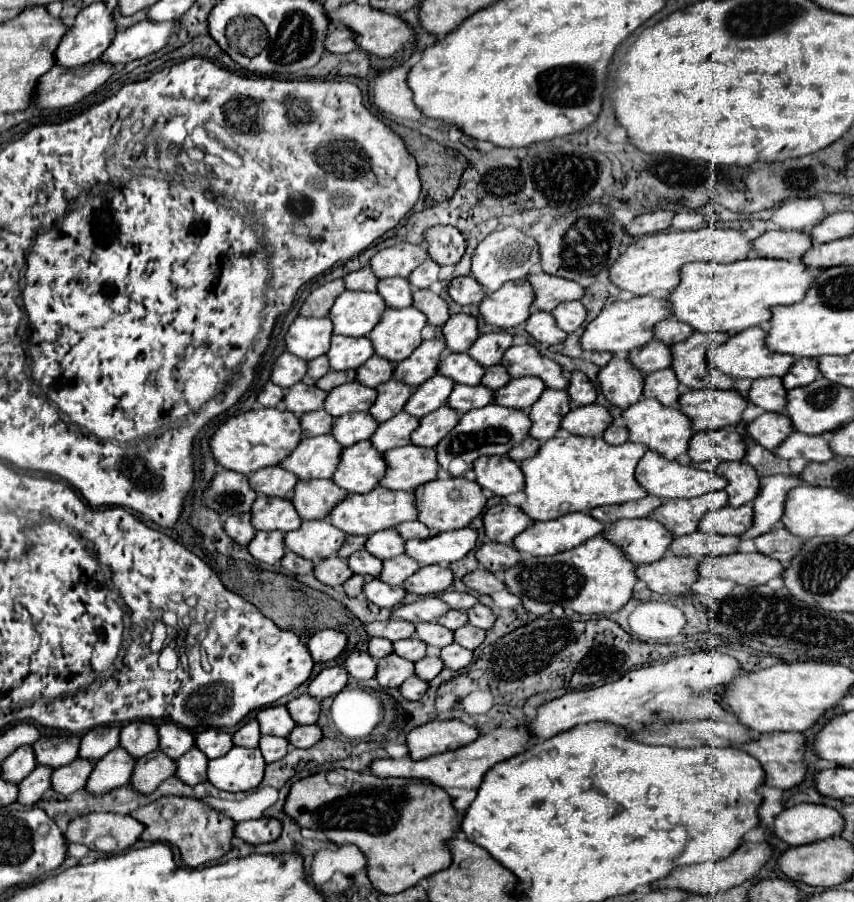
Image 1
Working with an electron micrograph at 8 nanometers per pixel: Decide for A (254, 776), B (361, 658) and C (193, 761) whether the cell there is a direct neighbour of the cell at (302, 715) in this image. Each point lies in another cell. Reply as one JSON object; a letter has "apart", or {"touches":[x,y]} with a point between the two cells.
{"A":"apart","B":"apart","C":"apart"}

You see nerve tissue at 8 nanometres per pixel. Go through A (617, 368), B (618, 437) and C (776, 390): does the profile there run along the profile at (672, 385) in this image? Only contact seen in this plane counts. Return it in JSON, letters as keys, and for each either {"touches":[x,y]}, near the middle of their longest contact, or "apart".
{"A":{"touches":[643,387]},"B":"apart","C":"apart"}

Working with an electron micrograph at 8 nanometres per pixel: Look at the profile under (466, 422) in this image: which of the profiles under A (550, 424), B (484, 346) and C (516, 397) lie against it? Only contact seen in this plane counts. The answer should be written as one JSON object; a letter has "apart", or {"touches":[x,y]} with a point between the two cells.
{"A":{"touches":[531,422]},"B":"apart","C":{"touches":[511,407]}}

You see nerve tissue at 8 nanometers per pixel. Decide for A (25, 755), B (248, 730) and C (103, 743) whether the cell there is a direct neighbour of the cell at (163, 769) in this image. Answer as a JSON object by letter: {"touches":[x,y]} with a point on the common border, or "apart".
{"A":"apart","B":"apart","C":"apart"}

